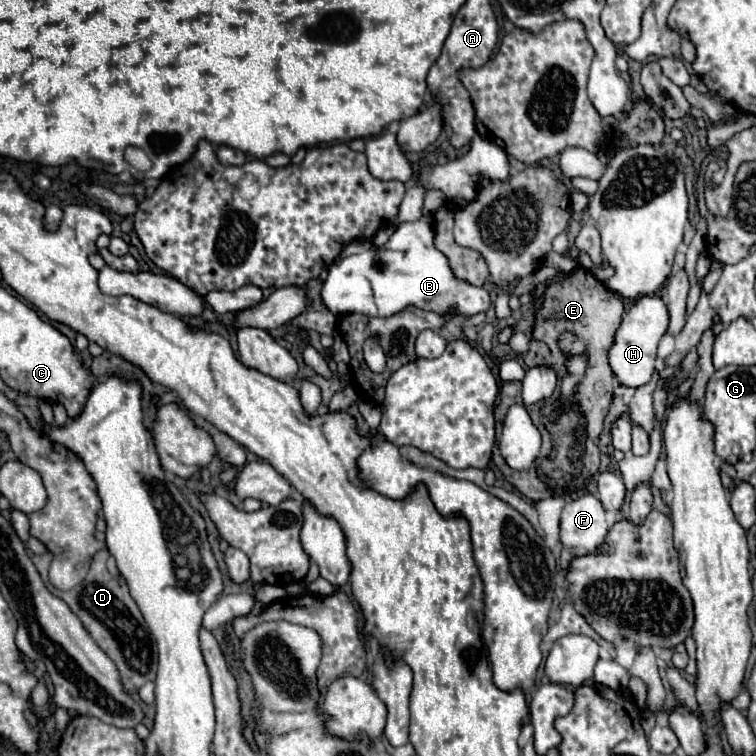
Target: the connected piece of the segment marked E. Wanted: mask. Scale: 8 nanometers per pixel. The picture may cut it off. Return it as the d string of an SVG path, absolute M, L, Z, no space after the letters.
M578 265L572 273L564 275L562 281L550 281L542 307L536 311L534 329L530 349L524 355L524 363L528 367L534 365L552 365L558 371L558 377L564 379L566 363L560 351L558 339L562 333L570 331L578 339L588 345L588 369L582 381L578 383L572 397L560 401L560 407L552 409L546 417L546 429L554 435L556 447L548 457L540 457L528 471L516 471L506 465L504 459L492 459L496 467L502 471L506 481L510 481L522 495L532 501L540 501L546 497L564 497L574 491L586 487L586 481L598 471L600 451L598 451L598 435L602 431L604 417L608 413L612 401L612 369L608 365L608 349L614 341L614 331L622 319L624 307L618 295L608 291L586 267Z

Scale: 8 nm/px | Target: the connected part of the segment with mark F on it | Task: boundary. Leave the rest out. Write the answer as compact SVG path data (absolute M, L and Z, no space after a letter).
M584 493L578 499L572 499L562 509L560 519L562 545L582 549L578 553L598 551L604 543L606 531L608 531L606 511L592 493Z

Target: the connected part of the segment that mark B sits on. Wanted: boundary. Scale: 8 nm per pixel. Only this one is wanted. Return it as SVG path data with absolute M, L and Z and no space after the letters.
M422 217L414 223L400 223L386 245L374 247L370 241L352 241L342 255L334 259L328 277L322 283L320 297L328 311L336 317L348 313L364 313L372 317L388 317L408 305L446 315L452 307L470 317L492 307L490 293L484 287L472 287L454 279L448 259L434 247L434 233L430 235L432 219Z

